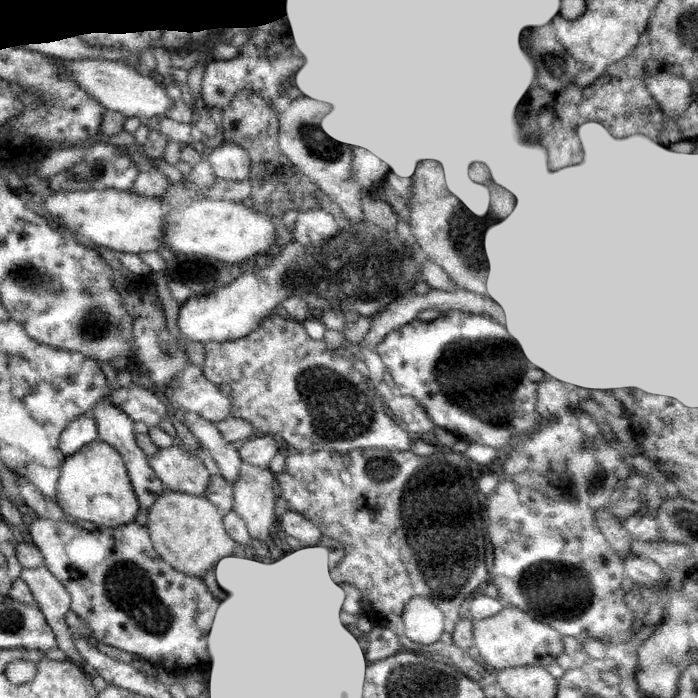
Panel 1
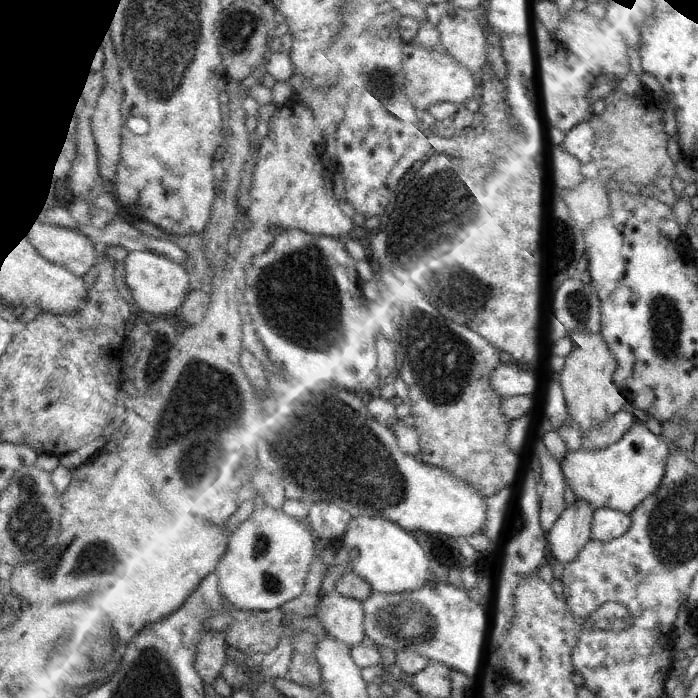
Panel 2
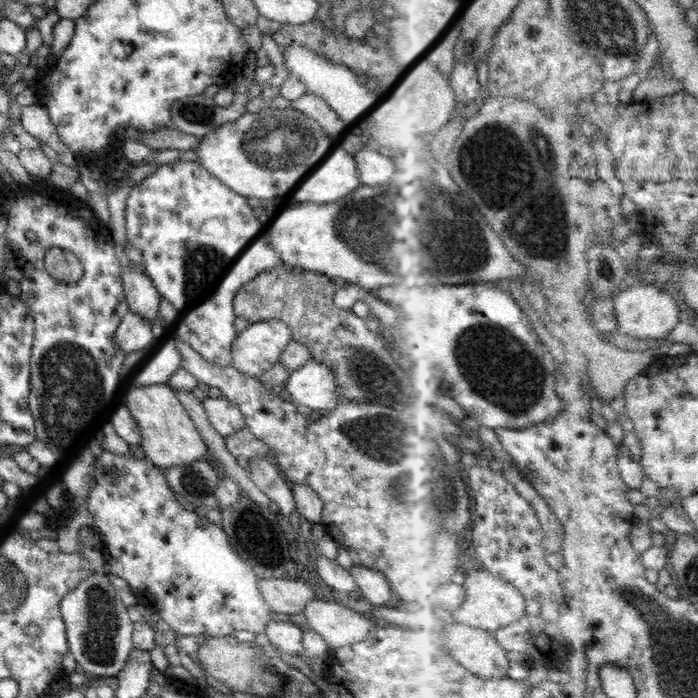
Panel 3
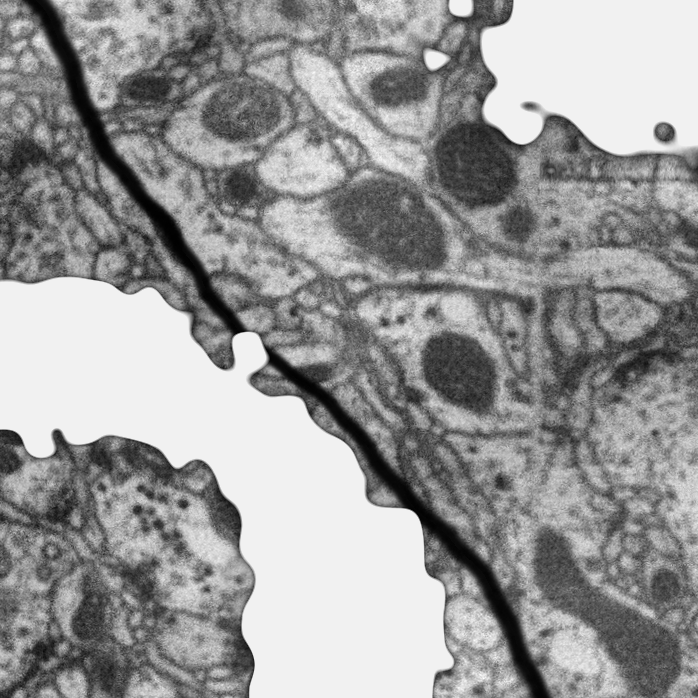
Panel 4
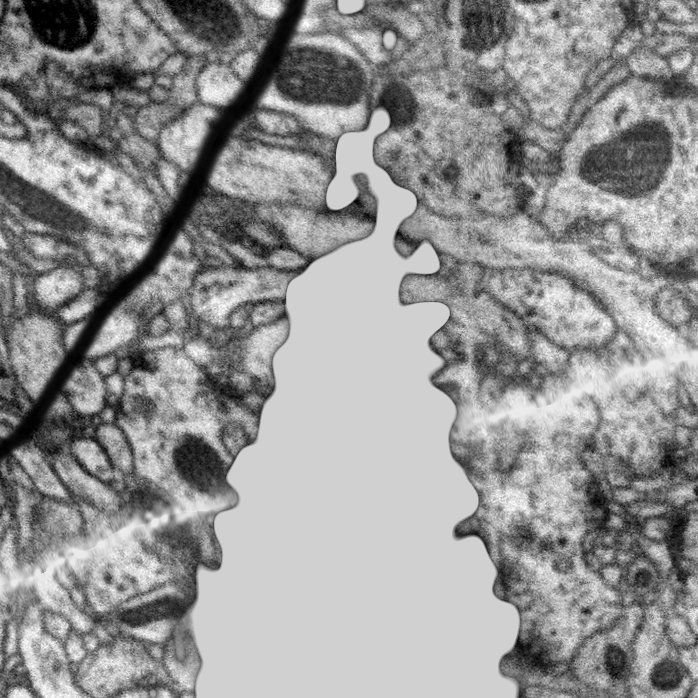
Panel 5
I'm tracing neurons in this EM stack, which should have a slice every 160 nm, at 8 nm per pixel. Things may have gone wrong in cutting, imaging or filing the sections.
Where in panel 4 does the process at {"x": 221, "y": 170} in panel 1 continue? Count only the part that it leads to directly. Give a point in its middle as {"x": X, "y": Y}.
{"x": 273, "y": 69}

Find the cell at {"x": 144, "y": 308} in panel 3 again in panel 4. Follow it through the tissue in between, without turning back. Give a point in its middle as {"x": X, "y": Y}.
{"x": 95, "y": 216}

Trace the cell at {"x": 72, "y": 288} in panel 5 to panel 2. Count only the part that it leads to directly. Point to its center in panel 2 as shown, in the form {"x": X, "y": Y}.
{"x": 607, "y": 524}

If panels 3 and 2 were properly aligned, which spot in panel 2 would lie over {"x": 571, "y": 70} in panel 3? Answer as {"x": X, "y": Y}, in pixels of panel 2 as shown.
{"x": 87, "y": 507}

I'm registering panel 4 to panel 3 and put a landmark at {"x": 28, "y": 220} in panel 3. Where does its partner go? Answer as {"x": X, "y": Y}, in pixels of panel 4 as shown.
{"x": 3, "y": 170}

